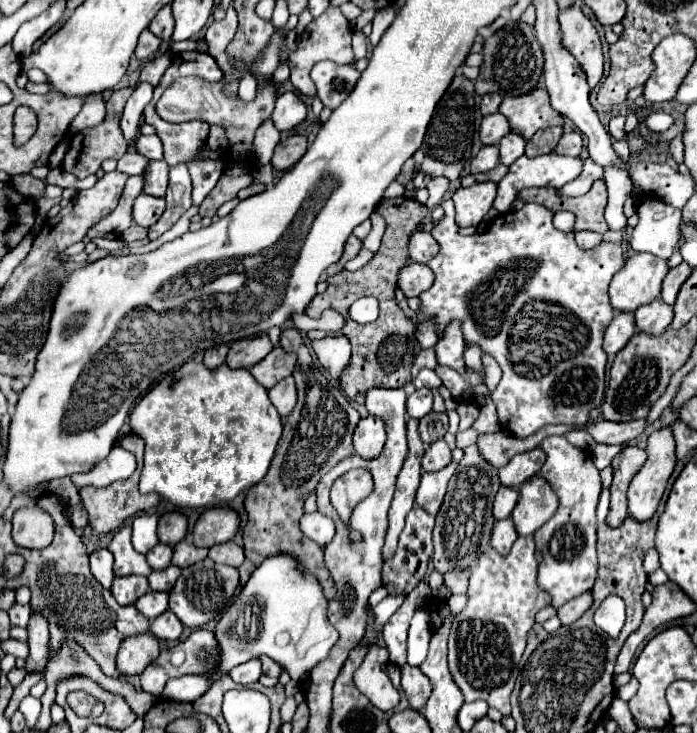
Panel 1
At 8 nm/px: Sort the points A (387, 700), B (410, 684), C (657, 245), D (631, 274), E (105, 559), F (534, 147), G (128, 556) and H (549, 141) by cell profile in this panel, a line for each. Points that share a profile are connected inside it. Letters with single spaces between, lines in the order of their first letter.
A
B
C
D
E
F H
G

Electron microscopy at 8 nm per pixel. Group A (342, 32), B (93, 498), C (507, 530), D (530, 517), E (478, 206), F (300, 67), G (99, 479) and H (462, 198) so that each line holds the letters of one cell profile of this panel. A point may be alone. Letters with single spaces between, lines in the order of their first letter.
A F
B
C
D
E H
G

